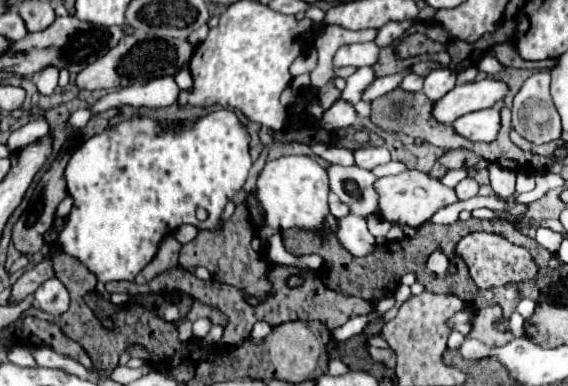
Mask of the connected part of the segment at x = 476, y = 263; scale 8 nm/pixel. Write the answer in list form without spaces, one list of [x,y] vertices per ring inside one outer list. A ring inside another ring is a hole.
[[[486,231],[468,233],[456,245],[456,253],[464,259],[468,271],[470,271],[470,277],[474,279],[474,283],[480,289],[492,289],[492,287],[500,287],[506,283],[530,281],[538,273],[538,265],[536,265],[534,257],[530,255],[530,251],[526,247],[518,247],[518,245],[510,243],[506,237],[502,237],[498,233],[486,233]]]

